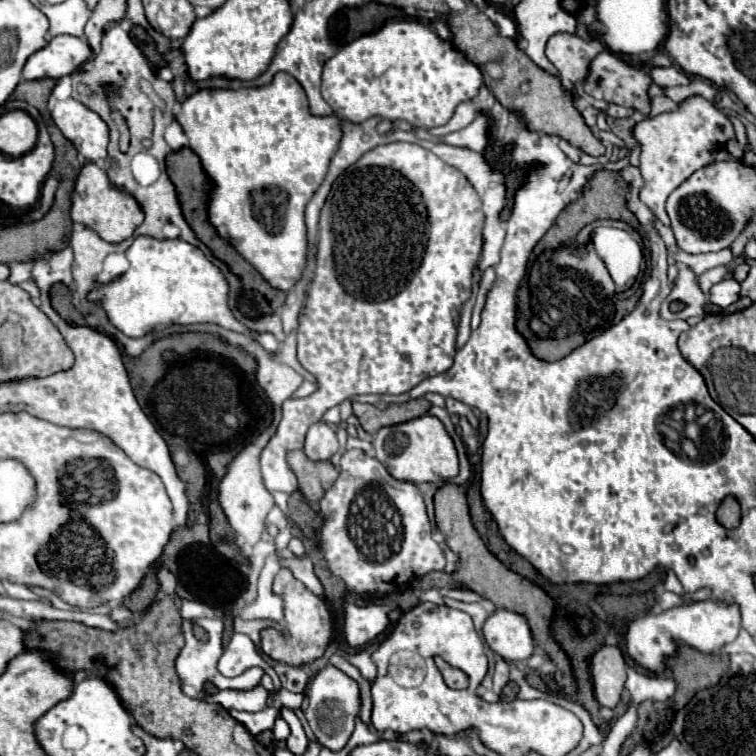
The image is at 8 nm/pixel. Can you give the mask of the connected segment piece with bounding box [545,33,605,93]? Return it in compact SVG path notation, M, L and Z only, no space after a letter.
M557 33L557 35L553 35L553 37L549 39L547 49L545 49L545 55L547 55L547 59L557 67L563 89L565 89L567 93L573 93L575 85L581 83L581 81L587 77L587 73L589 73L589 63L593 61L593 57L595 57L597 53L601 53L603 49L605 49L605 47L603 47L603 43L601 43L599 39L581 39L581 37L571 35L571 33Z

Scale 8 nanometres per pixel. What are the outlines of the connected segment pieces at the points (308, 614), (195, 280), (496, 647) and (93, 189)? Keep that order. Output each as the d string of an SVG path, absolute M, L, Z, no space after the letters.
M281 569L273 581L273 591L283 599L283 615L285 615L285 631L275 633L273 627L267 627L261 631L261 651L265 655L271 655L271 659L285 663L289 667L301 667L305 663L311 663L319 659L333 635L333 615L325 603L325 599L313 595L305 585L299 585L299 581L291 575L289 569Z
M139 235L125 251L125 257L131 261L131 267L119 279L99 283L87 293L87 299L97 303L105 311L107 321L123 335L137 339L171 325L195 323L215 323L237 333L247 331L227 307L227 281L197 247L181 239L159 241Z
M495 609L487 617L483 637L491 651L507 661L525 661L535 649L525 617L507 609Z
M87 163L75 183L71 219L93 229L101 239L109 243L121 243L123 239L133 235L135 227L143 223L143 211L135 197L123 191L121 187L115 187L101 167L97 167L95 163Z

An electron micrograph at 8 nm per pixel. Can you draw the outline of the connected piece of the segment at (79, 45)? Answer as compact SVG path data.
M55 35L47 41L41 51L35 51L25 67L23 67L23 79L59 79L75 71L83 61L87 61L91 55L91 49L87 41L71 37L71 35Z

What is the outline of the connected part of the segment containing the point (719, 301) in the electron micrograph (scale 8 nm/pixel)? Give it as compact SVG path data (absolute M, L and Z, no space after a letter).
M723 279L721 283L713 285L709 291L709 299L713 305L717 307L729 307L731 303L735 303L739 299L739 283L735 279Z

